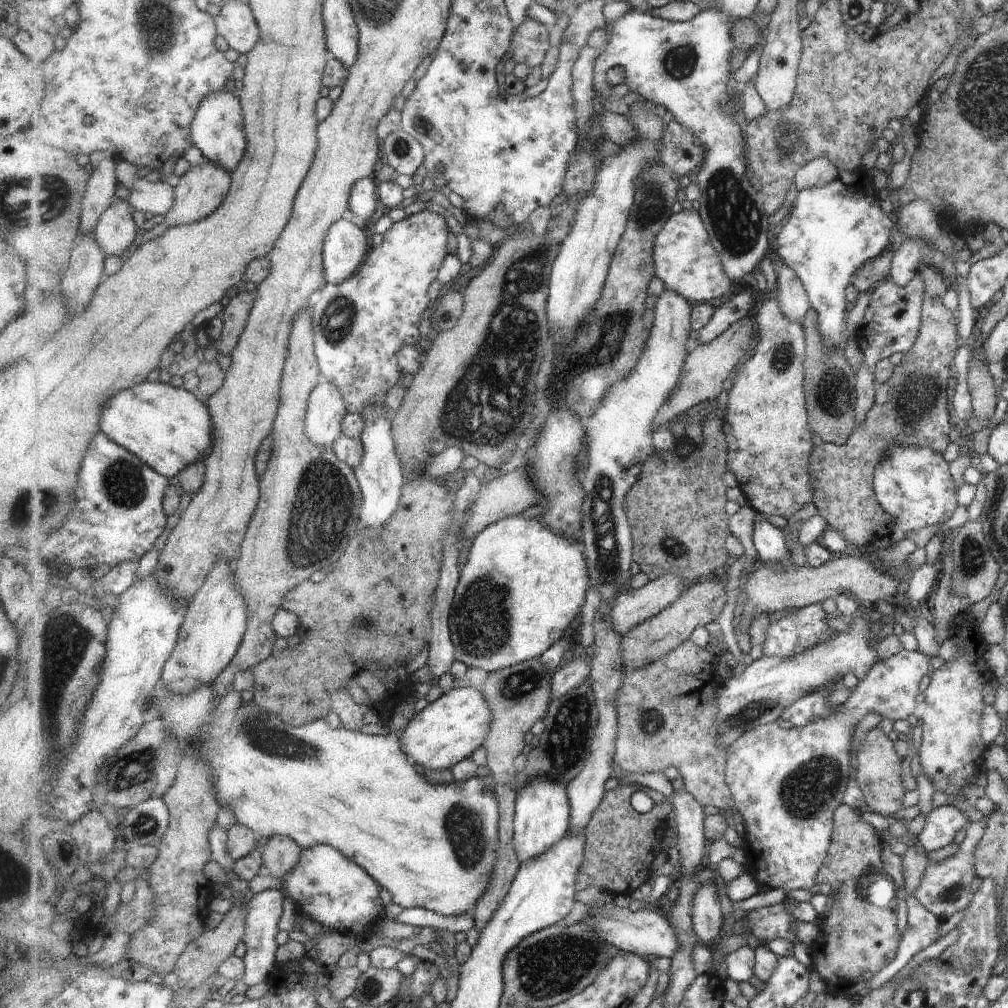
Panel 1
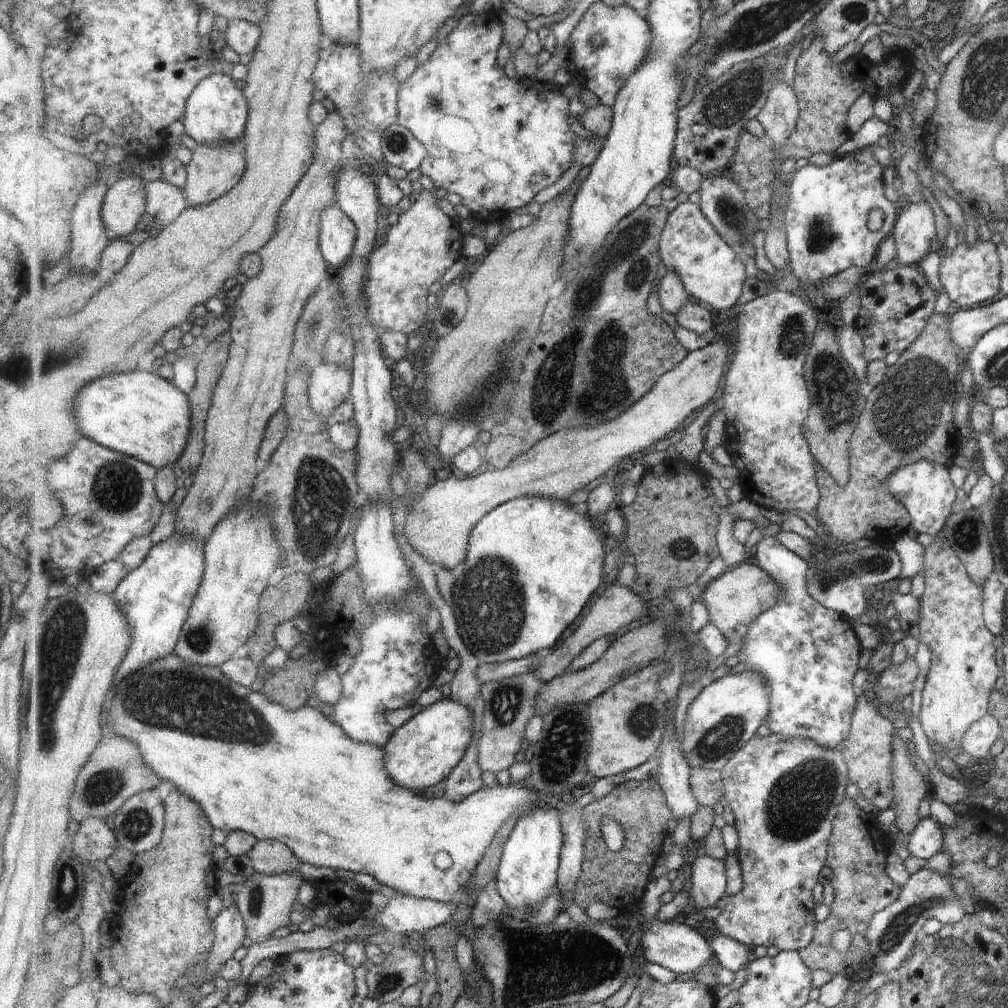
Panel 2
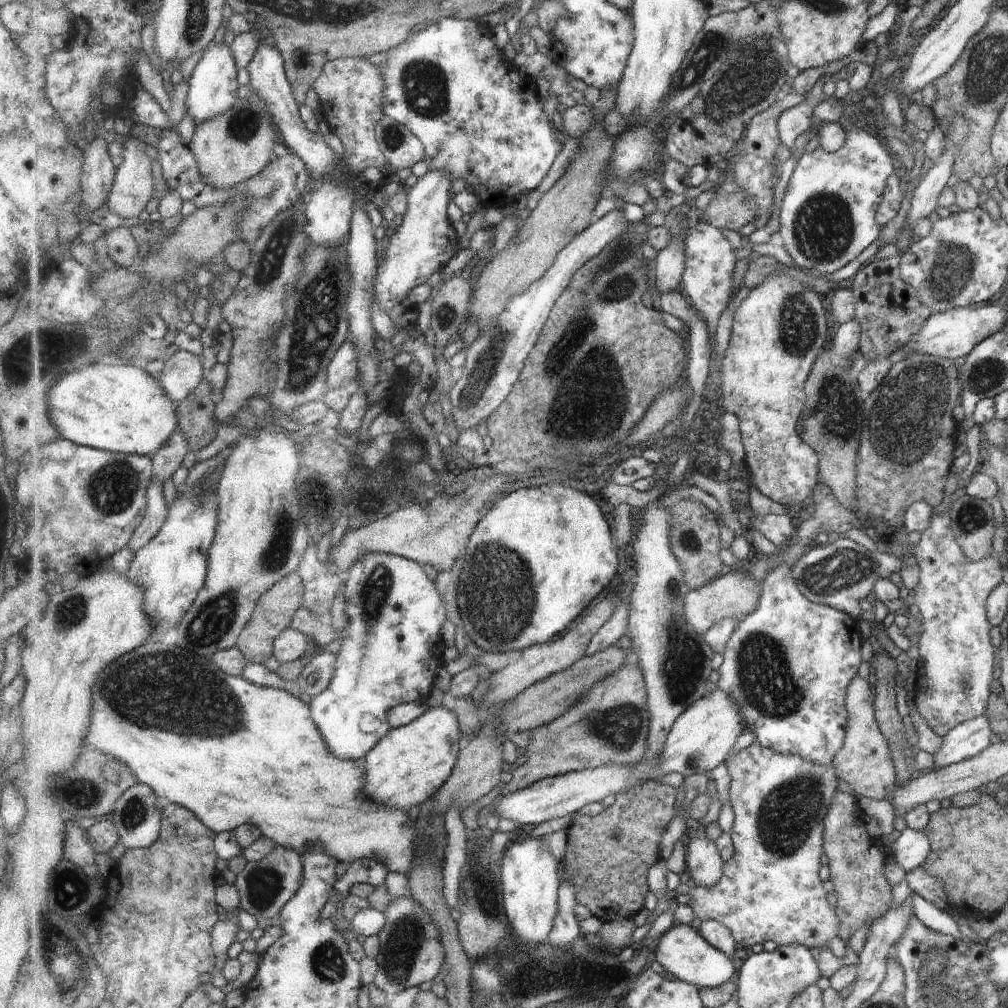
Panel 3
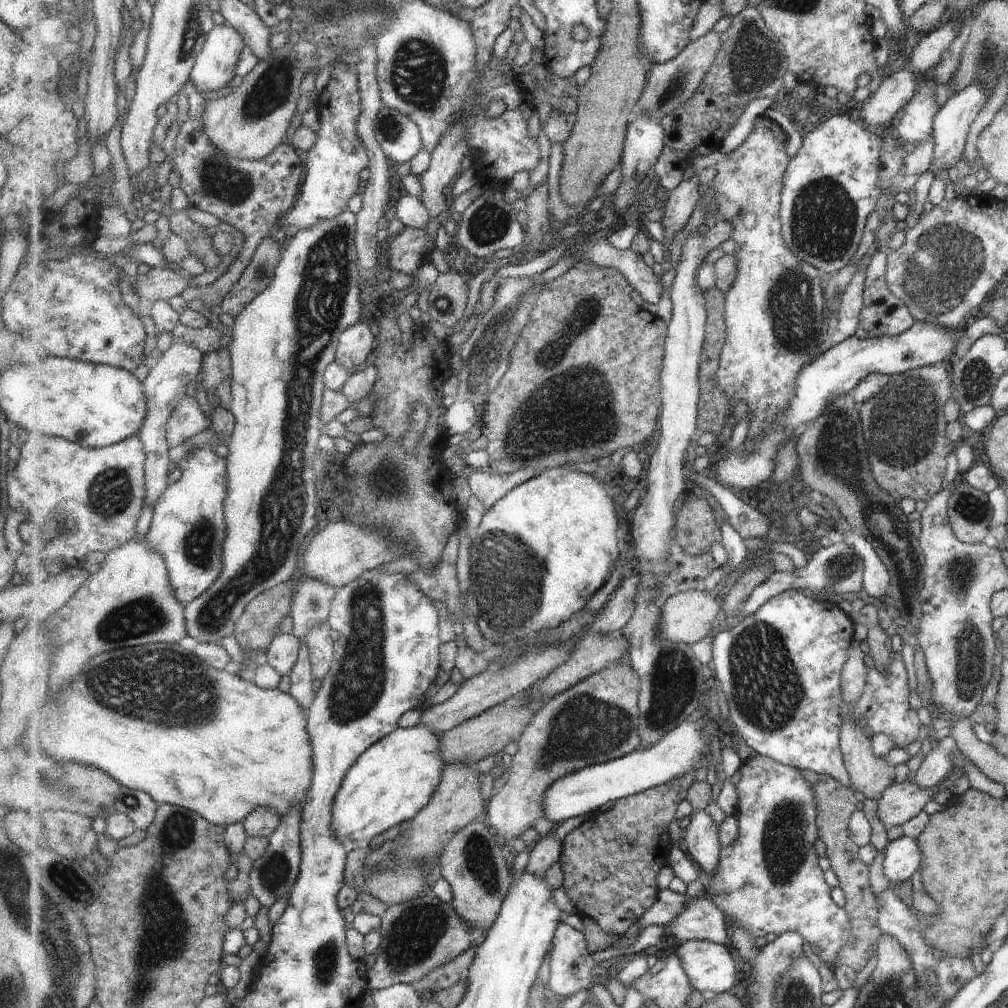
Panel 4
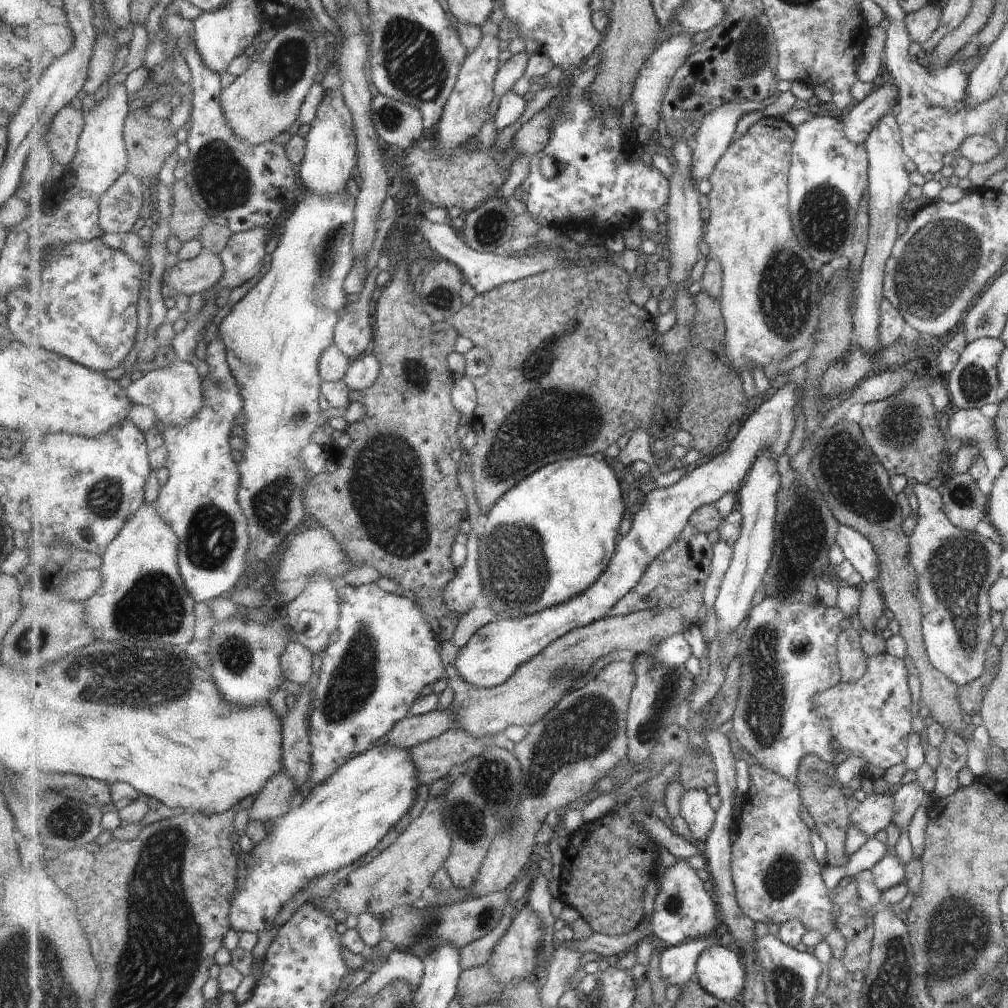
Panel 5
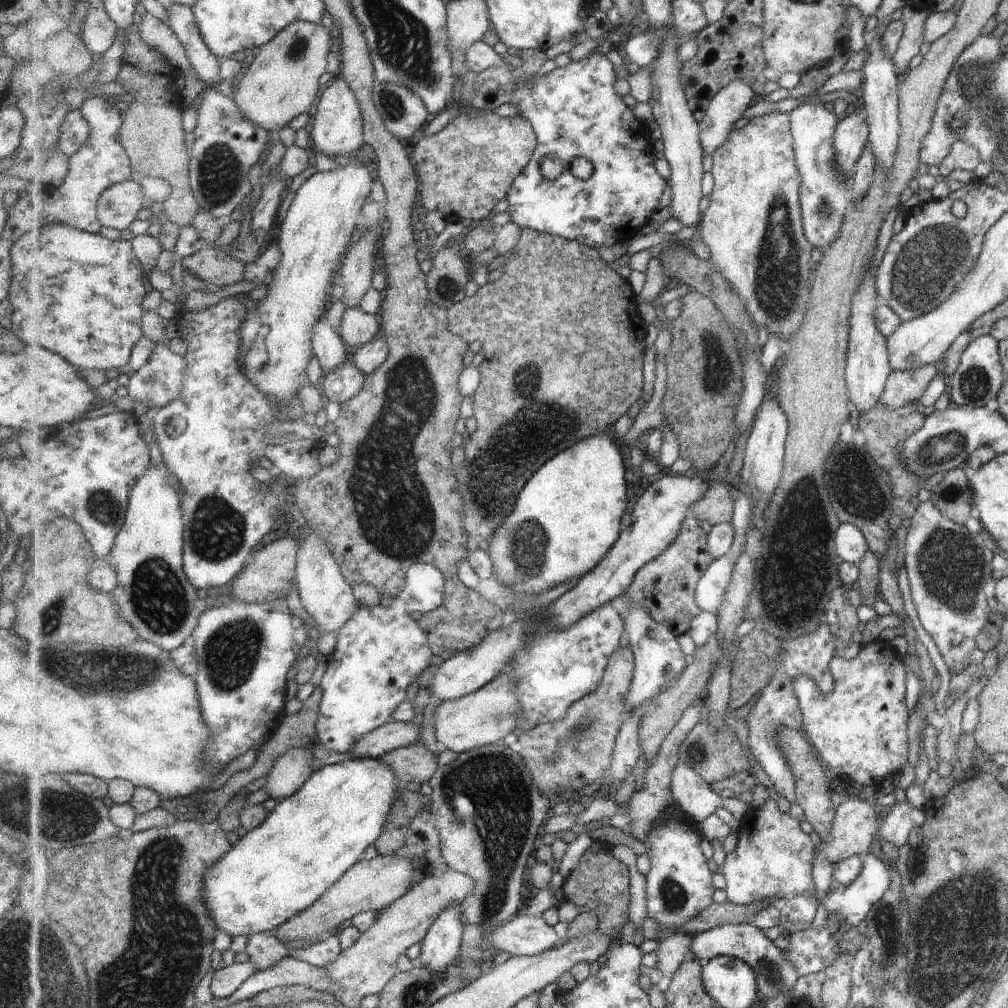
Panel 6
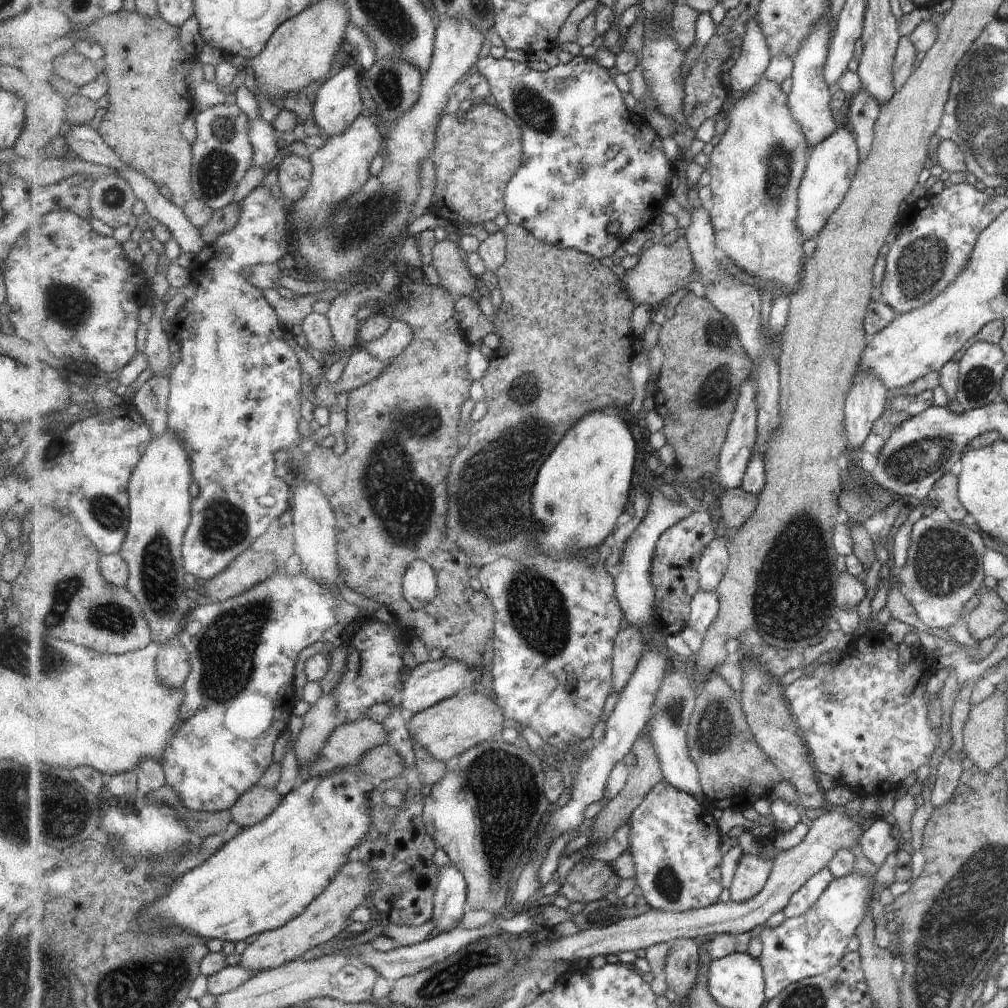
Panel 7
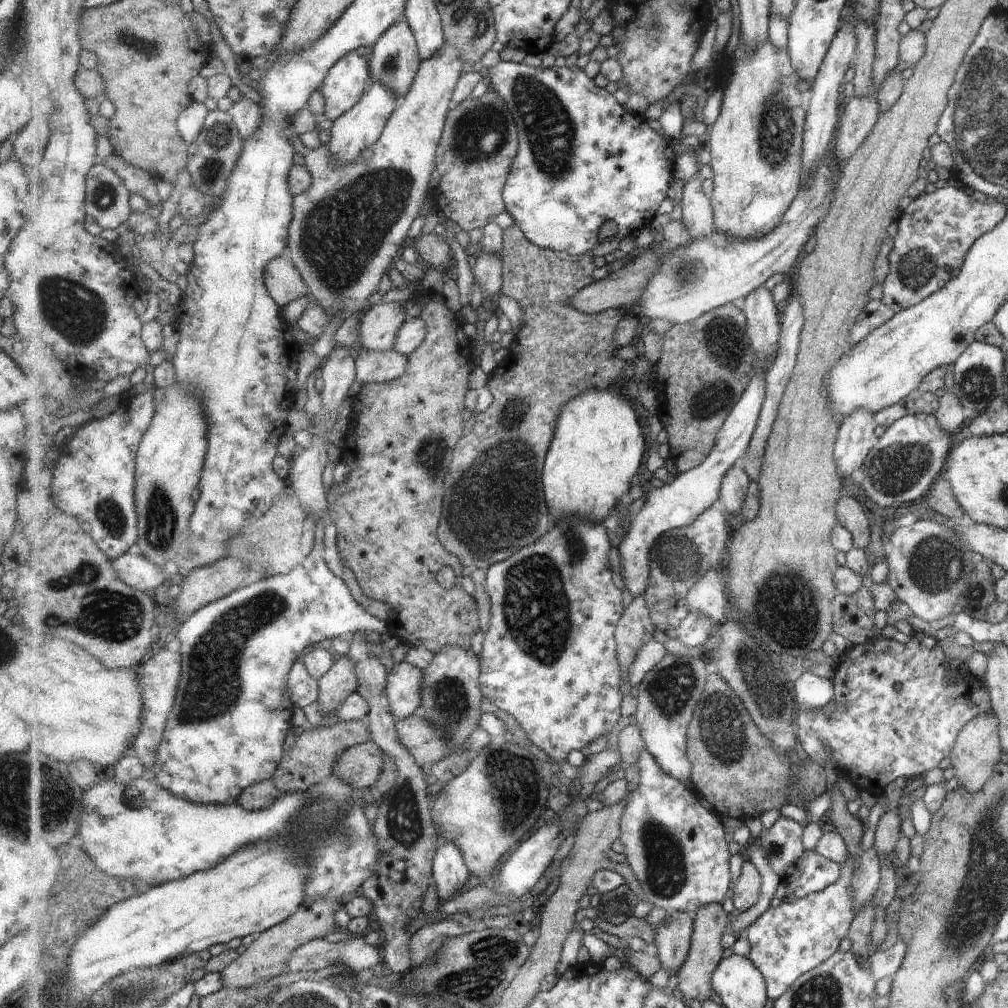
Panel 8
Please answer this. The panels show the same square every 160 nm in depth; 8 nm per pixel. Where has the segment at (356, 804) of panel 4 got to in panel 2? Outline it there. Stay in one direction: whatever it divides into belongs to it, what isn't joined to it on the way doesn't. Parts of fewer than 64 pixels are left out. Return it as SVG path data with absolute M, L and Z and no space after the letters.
M450 697L423 708L399 727L383 748L385 766L393 780L418 793L445 781L472 743L473 719L473 711L468 706Z

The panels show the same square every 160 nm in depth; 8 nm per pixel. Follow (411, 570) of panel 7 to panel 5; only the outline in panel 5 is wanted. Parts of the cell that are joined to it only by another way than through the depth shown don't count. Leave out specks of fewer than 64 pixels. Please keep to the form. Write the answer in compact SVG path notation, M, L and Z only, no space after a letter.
M375 582L358 586L341 584L338 593L341 603L338 639L327 647L321 657L314 709L310 714L311 790L328 781L353 757L383 741L398 722L411 715L412 704L420 697L421 690L447 677L444 659L439 653L441 642L417 600L392 594Z

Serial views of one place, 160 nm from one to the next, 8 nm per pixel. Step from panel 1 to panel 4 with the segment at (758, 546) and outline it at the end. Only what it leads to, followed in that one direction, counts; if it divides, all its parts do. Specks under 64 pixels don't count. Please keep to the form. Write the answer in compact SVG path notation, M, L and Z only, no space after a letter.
M793 589L770 598L755 614L744 618L737 626L731 629L716 630L714 643L712 644L715 655L714 673L720 682L720 688L727 696L730 721L735 725L736 734L742 738L743 742L753 748L757 754L774 758L787 766L798 769L807 768L807 770L812 770L819 775L827 775L849 790L853 790L853 788L851 782L849 782L848 773L843 763L843 755L840 753L839 747L839 730L843 725L839 712L840 706L843 704L840 690L840 672L848 658L848 648L851 645L851 636L853 636L853 625L851 620L841 612L840 608L837 608L834 602L805 596L800 591Z

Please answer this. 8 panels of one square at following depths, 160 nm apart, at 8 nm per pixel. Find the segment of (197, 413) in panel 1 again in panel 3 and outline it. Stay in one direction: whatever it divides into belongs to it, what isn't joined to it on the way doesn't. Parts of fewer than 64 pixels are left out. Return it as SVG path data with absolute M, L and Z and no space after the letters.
M115 360L99 361L84 369L63 375L48 393L49 414L63 439L112 453L152 457L163 449L178 430L177 407L158 379L143 371L142 366L116 365Z

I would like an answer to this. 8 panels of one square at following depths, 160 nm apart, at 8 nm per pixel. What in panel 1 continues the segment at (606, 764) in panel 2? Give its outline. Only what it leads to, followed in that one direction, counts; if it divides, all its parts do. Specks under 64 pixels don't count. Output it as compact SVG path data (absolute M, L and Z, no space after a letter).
M690 640L672 650L667 656L649 663L640 669L631 669L618 694L618 735L614 763L630 773L654 773L674 766L682 774L684 786L702 807L719 808L728 820L733 816L736 799L726 781L725 764L727 749L722 749L718 737L718 694L724 683L719 674L721 656L711 654L705 647L697 646Z

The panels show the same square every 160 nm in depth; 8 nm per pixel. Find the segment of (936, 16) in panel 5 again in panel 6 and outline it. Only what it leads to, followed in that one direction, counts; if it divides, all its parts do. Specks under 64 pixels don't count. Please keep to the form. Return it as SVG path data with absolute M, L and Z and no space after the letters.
M905 4L901 8L901 22L903 22L903 32L899 38L896 50L891 56L896 74L902 77L909 69L910 60L919 52L919 47L923 41L923 22L930 15L932 10L916 10L915 7L908 7Z

